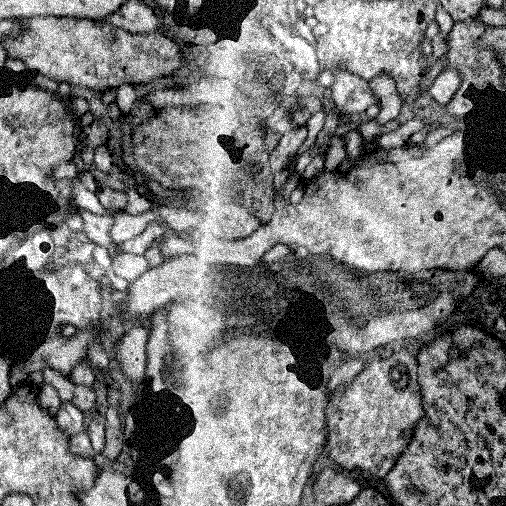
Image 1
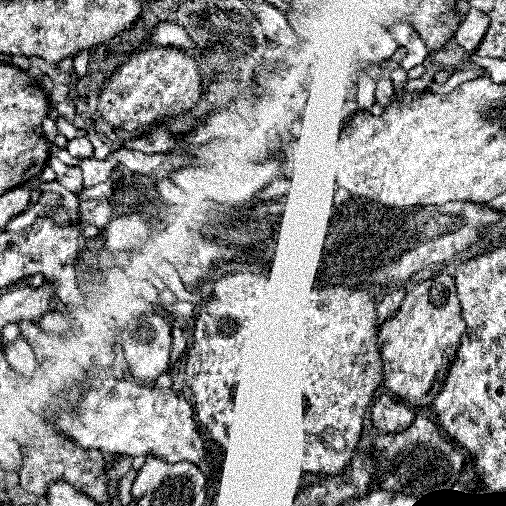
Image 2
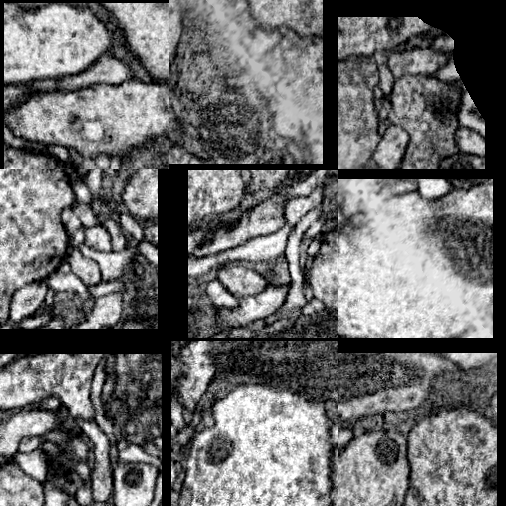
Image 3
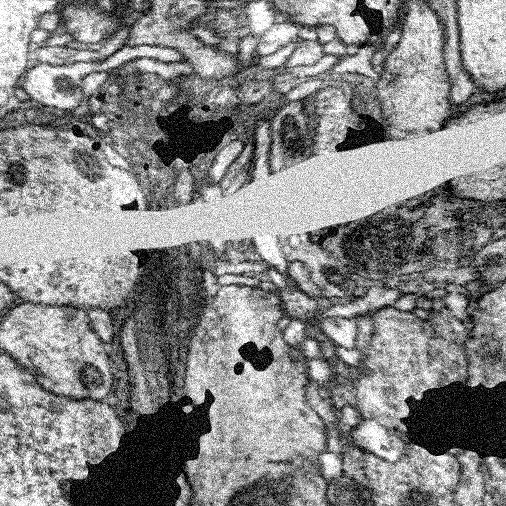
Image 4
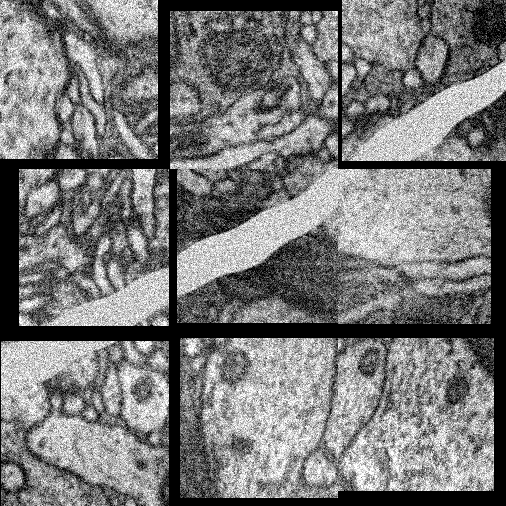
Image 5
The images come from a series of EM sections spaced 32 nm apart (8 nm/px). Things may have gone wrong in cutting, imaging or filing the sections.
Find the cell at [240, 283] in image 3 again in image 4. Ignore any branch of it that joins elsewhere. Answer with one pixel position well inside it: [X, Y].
[236, 175]

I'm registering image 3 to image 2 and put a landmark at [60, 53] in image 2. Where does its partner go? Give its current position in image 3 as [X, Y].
[95, 145]

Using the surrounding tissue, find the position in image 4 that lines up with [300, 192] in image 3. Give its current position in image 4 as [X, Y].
[317, 274]

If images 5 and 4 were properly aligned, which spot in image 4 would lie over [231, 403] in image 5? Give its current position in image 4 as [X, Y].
[56, 161]

